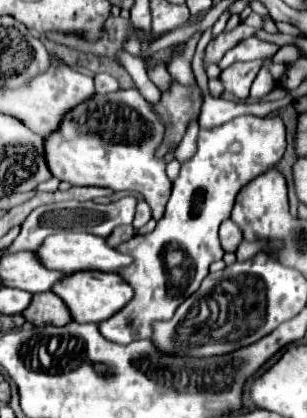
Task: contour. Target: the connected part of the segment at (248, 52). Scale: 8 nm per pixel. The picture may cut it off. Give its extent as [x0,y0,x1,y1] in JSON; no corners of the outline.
[219,37,279,69]

